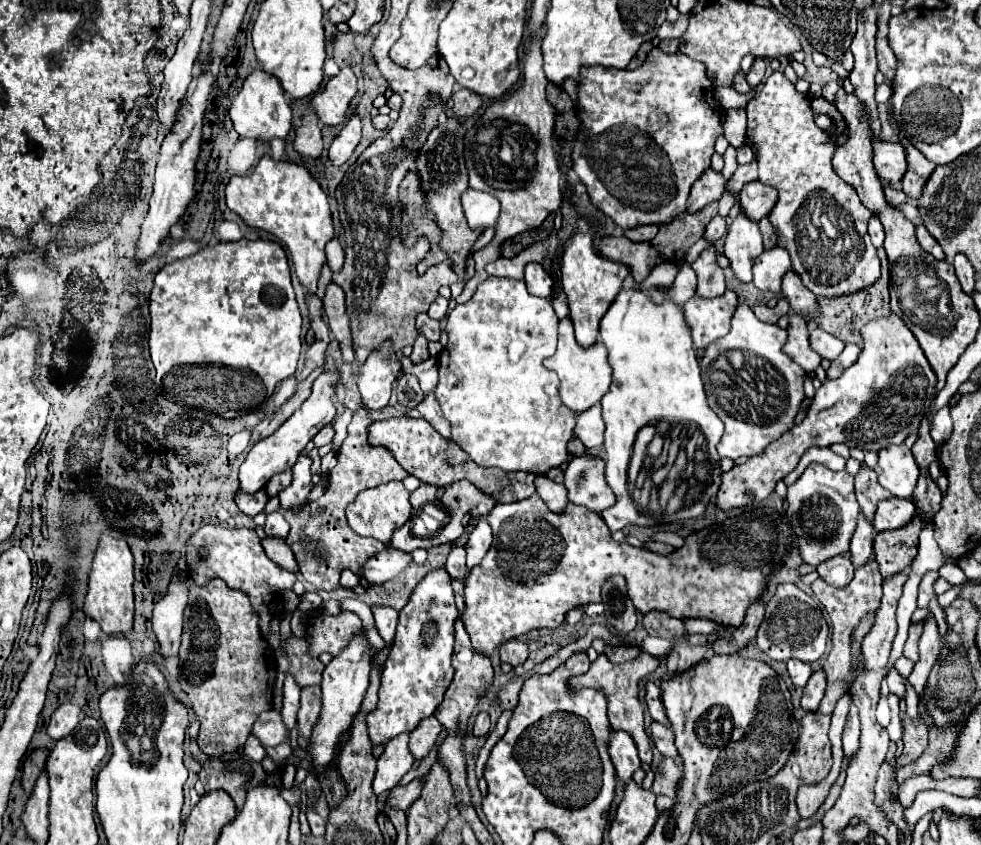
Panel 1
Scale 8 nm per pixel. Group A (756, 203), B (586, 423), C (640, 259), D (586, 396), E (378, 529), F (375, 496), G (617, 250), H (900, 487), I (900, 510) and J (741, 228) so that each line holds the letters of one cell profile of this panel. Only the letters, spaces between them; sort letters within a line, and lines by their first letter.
A
B
C G
D
E F
H
I
J

